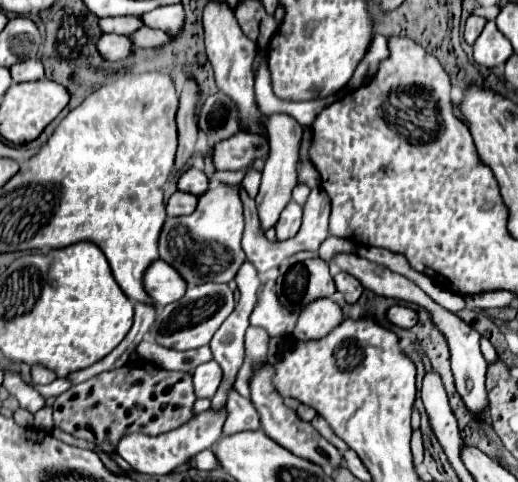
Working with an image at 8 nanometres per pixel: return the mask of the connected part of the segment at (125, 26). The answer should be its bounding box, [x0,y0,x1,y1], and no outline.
[99,16,143,36]

